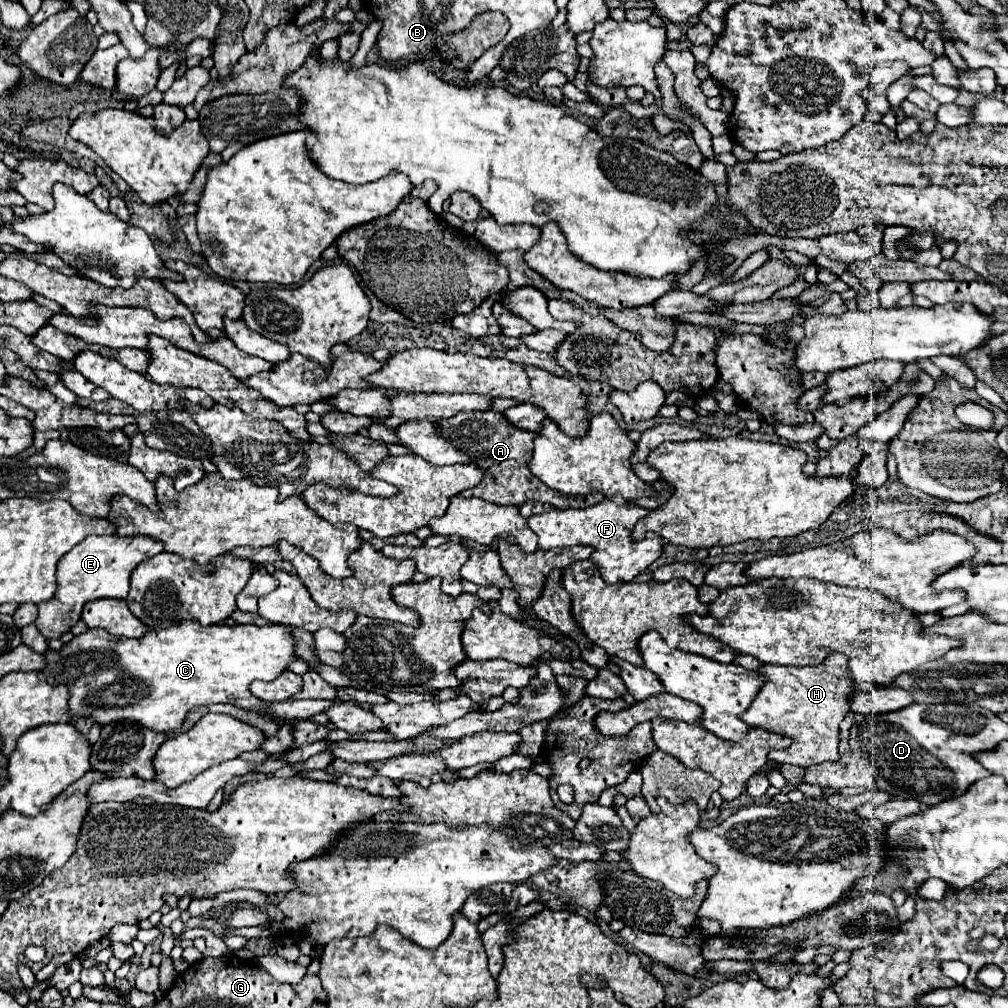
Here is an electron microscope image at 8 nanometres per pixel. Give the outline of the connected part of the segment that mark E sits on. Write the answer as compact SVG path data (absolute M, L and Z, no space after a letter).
M88 536L80 544L76 544L70 552L66 552L56 570L58 590L54 598L44 604L38 604L36 628L44 638L60 638L68 632L82 616L82 608L90 600L98 598L126 598L130 590L130 574L144 560L164 550L162 542L156 542L146 536Z

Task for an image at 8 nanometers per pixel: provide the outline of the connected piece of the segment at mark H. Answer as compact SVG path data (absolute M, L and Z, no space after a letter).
M828 654L816 666L780 666L762 664L758 670L764 676L764 686L740 718L754 728L768 728L792 738L792 746L784 750L770 750L768 758L792 766L812 766L820 762L838 760L838 732L848 708L852 678L848 676L848 660L844 654Z

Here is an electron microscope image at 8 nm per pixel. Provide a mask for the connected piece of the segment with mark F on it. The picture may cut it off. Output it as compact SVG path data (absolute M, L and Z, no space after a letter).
M606 498L590 508L568 508L568 510L550 510L544 514L536 514L528 518L530 530L538 536L538 546L542 550L568 548L576 544L588 544L594 548L590 560L596 568L600 568L604 582L630 582L634 576L644 572L660 554L662 542L658 536L646 536L642 542L634 542L630 532L634 524L646 516L648 510L638 508L636 504L628 504L622 498Z

